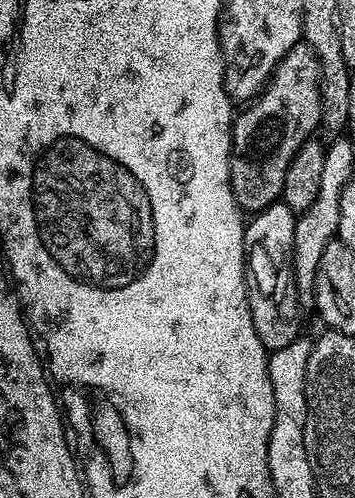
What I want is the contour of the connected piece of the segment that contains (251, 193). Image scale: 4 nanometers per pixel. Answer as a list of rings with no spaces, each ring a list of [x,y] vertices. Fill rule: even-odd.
[[[300,42],[281,58],[281,62],[271,73],[269,83],[263,91],[246,105],[243,113],[236,115],[231,129],[231,188],[244,213],[254,214],[267,208],[283,195],[285,170],[295,149],[303,142],[307,131],[319,128],[322,118],[322,94],[320,92],[319,62],[313,62],[309,56],[310,45]]]

